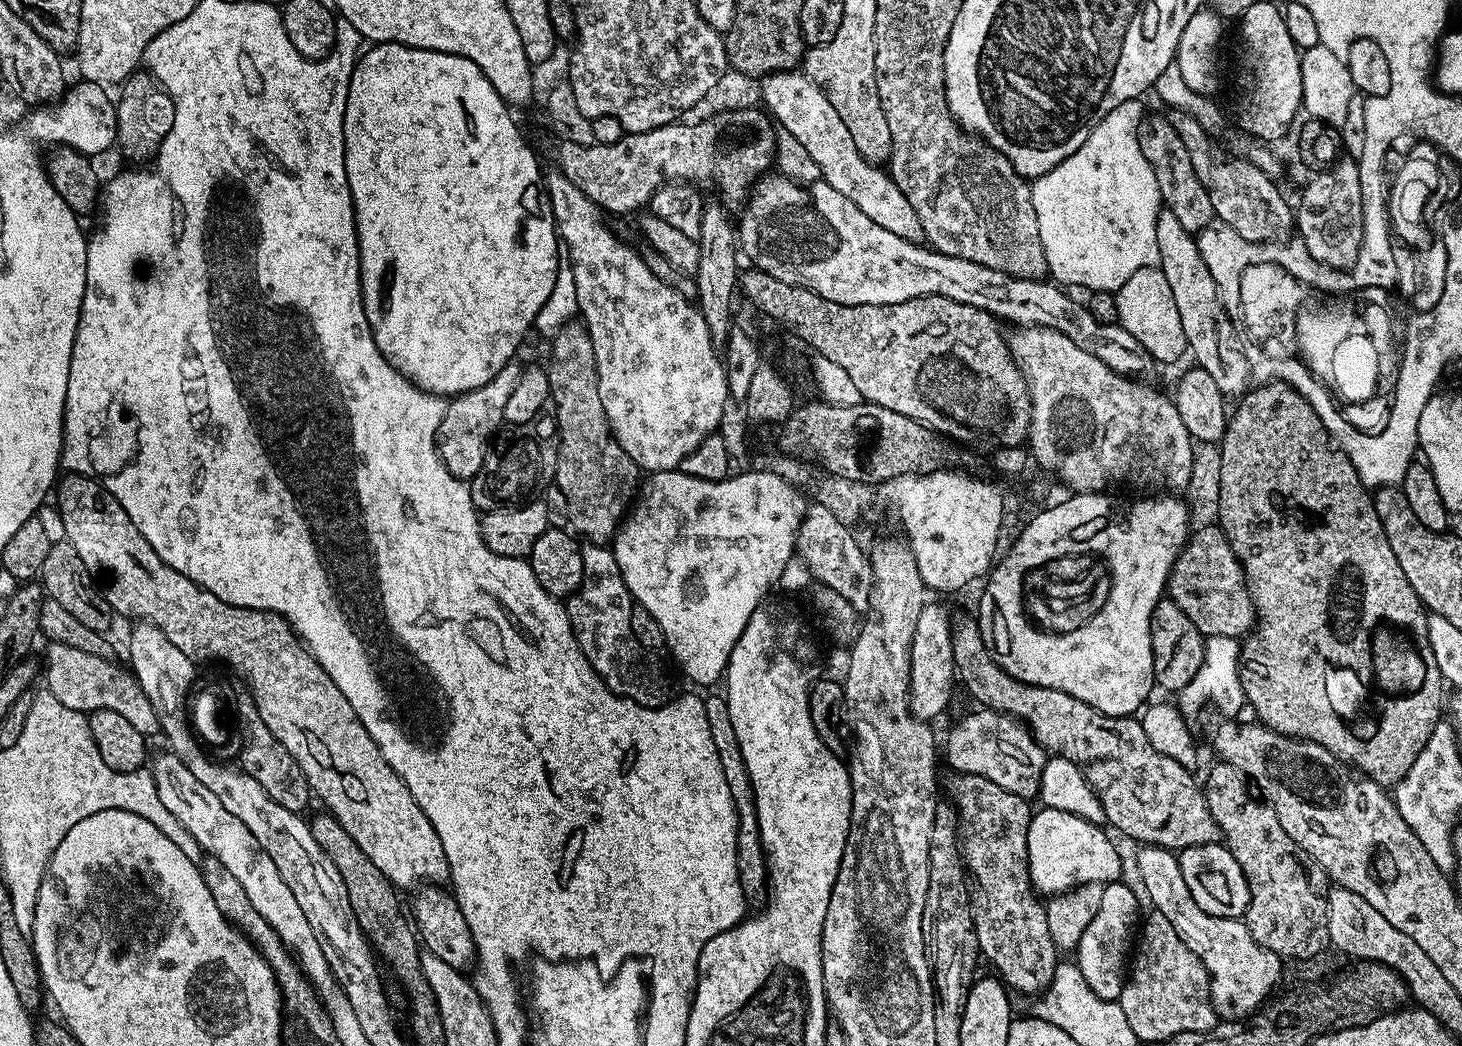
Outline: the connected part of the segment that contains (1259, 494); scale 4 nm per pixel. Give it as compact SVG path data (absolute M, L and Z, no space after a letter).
M1272 378L1264 383L1268 384L1260 384L1257 388L1256 385L1249 387L1248 391L1239 397L1237 404L1240 405L1236 409L1234 407L1231 409L1228 417L1228 425L1224 428L1224 436L1218 441L1221 450L1220 515L1218 523L1220 529L1226 534L1230 546L1238 558L1238 562L1240 565L1243 565L1244 585L1247 586L1248 592L1252 595L1252 605L1256 607L1256 623L1252 631L1243 637L1242 643L1239 645L1240 658L1238 667L1240 669L1240 681L1242 682L1244 699L1247 707L1249 709L1252 707L1256 711L1255 719L1259 723L1266 725L1270 730L1274 730L1278 734L1293 736L1299 740L1314 742L1318 746L1330 750L1330 754L1338 757L1343 764L1351 766L1359 775L1373 780L1375 784L1395 786L1402 778L1406 778L1406 770L1410 770L1410 766L1414 766L1414 758L1418 758L1418 754L1422 754L1422 750L1426 746L1426 742L1430 738L1434 726L1441 723L1442 720L1442 716L1440 716L1440 708L1442 712L1442 700L1440 704L1440 684L1442 685L1442 677L1438 670L1438 662L1434 662L1434 652L1430 650L1426 609L1421 604L1418 594L1410 586L1406 574L1402 574L1402 566L1398 566L1398 558L1394 558L1394 550L1390 550L1390 542L1384 536L1384 527L1376 513L1376 506L1369 489L1365 488L1364 483L1358 478L1358 470L1354 470L1351 458L1345 454L1343 448L1337 446L1330 439L1326 426L1322 422L1322 418L1318 418L1314 406L1310 406L1310 402L1306 402L1306 398L1302 398L1302 394L1298 394L1298 390L1294 390L1294 386L1290 386L1284 380Z

